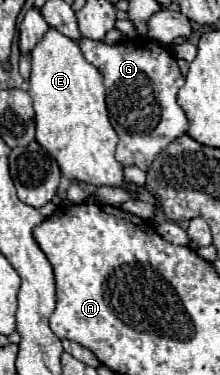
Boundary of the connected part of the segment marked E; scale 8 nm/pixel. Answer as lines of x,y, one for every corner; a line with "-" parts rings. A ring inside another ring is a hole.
53,27
45,33
31,53
29,95
33,97
37,143
57,159
65,177
93,185
125,185
123,167
115,159
117,133
107,117
103,77
83,57
77,41

